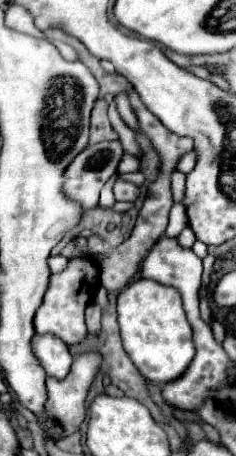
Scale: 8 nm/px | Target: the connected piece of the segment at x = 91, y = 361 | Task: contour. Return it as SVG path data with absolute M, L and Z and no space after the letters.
M84 351L74 355L70 373L64 379L56 379L56 377L46 377L46 391L48 391L48 401L46 401L46 417L52 417L56 421L62 423L64 427L64 435L76 433L80 423L84 421L84 403L90 391L90 385L94 383L94 377L98 375L102 365L102 353L100 351Z

